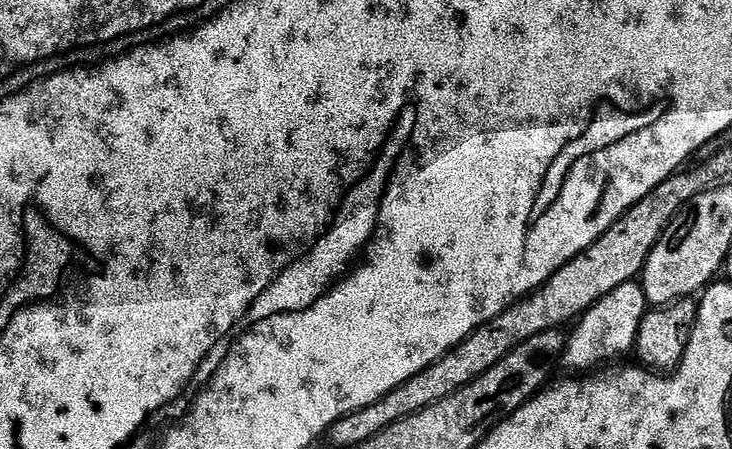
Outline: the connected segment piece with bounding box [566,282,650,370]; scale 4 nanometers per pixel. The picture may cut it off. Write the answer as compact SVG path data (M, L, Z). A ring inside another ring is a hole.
M643 283L623 284L610 290L610 294L603 296L593 308L589 308L583 316L579 317L578 323L575 325L576 333L570 336L566 344L567 355L576 356L580 352L581 366L588 368L584 370L592 370L595 369L592 368L595 364L600 364L603 360L612 360L615 356L622 355L623 352L631 353L640 323L649 308Z

